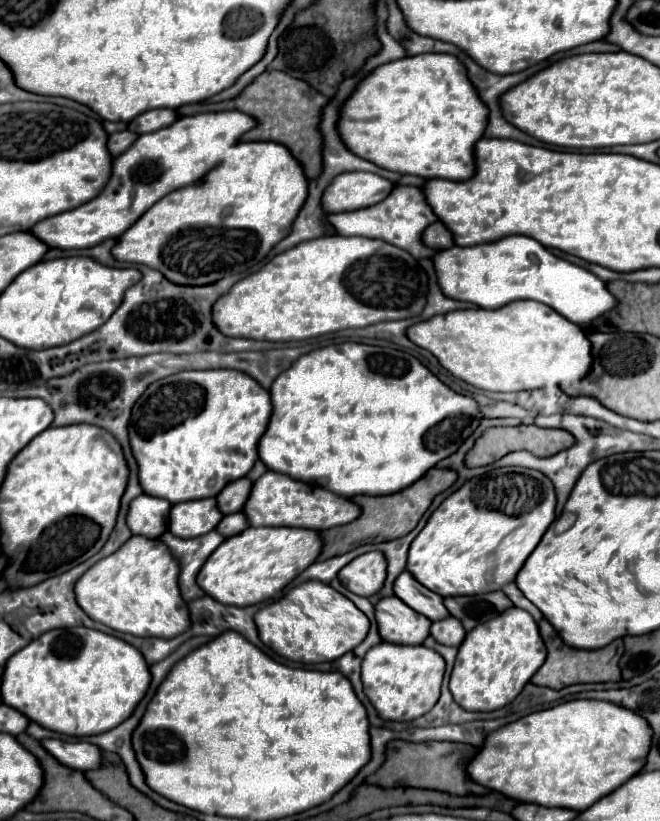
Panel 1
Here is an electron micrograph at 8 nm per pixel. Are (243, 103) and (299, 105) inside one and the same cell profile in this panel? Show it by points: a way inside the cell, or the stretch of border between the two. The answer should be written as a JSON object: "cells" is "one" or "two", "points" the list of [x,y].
{"cells":"one","points":[[271,111]]}

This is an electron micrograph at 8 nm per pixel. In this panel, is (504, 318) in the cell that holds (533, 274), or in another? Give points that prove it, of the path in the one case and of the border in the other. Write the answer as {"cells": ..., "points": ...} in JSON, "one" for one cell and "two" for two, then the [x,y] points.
{"cells":"two","points":[[476,307],[485,308],[486,310],[497,310],[512,302],[535,300],[550,306],[550,308],[559,312],[564,318],[587,331]]}

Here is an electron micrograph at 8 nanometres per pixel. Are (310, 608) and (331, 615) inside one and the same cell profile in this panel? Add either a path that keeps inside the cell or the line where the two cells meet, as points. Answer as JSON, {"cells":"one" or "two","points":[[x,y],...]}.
{"cells":"one","points":[[320,618]]}

